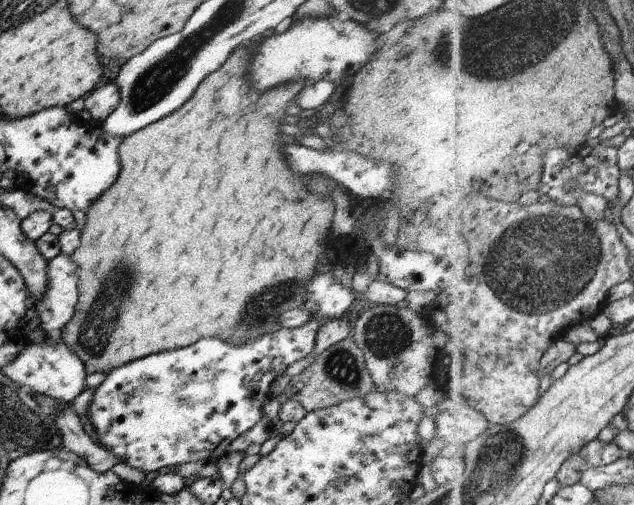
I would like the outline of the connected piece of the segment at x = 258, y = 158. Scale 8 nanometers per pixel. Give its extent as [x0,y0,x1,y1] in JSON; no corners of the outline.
[60,49,334,374]

